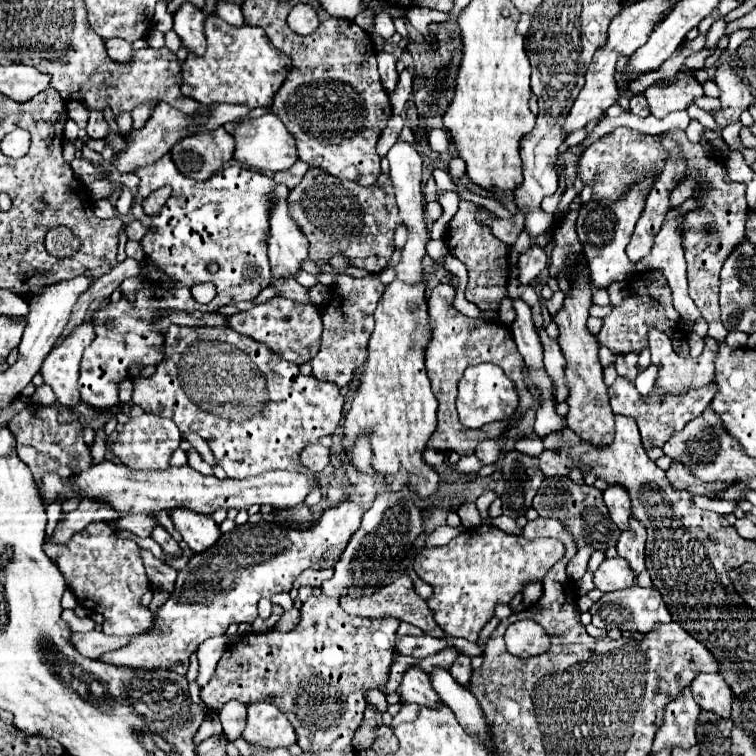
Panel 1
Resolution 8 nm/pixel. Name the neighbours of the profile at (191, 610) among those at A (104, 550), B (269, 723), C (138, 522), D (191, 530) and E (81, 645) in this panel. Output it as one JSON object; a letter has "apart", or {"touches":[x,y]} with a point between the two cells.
{"A":{"touches":[148,628]},"B":"apart","C":"apart","D":{"touches":[210,546]},"E":{"touches":[115,649]}}

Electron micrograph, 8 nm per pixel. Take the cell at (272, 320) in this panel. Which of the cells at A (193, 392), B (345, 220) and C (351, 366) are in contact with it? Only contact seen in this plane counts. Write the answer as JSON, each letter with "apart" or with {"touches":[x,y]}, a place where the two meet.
{"A":{"touches":[268,347]},"B":"apart","C":{"touches":[320,335]}}

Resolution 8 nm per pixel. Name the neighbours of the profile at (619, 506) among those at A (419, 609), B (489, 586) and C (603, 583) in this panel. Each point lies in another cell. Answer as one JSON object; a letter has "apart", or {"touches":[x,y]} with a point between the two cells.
{"A":"apart","B":"apart","C":"apart"}

